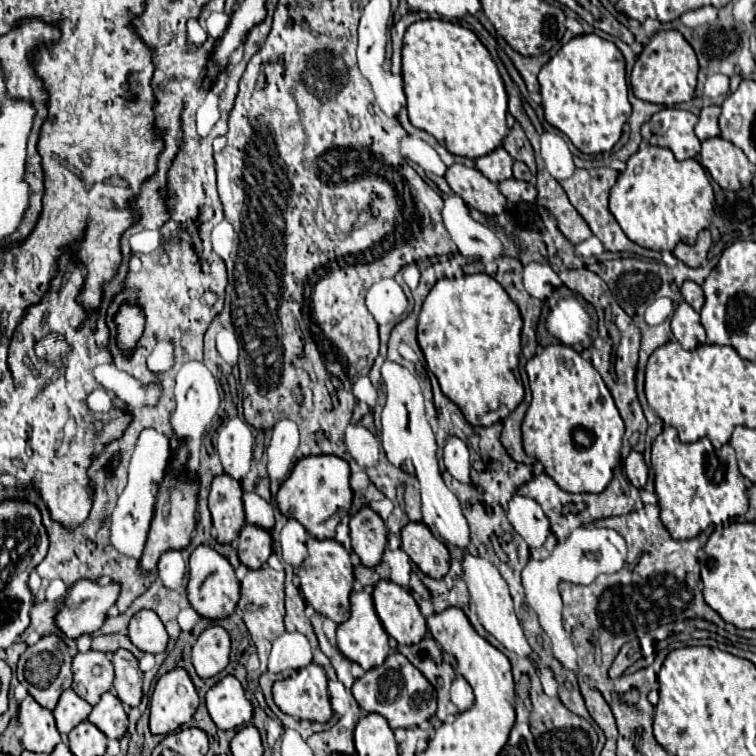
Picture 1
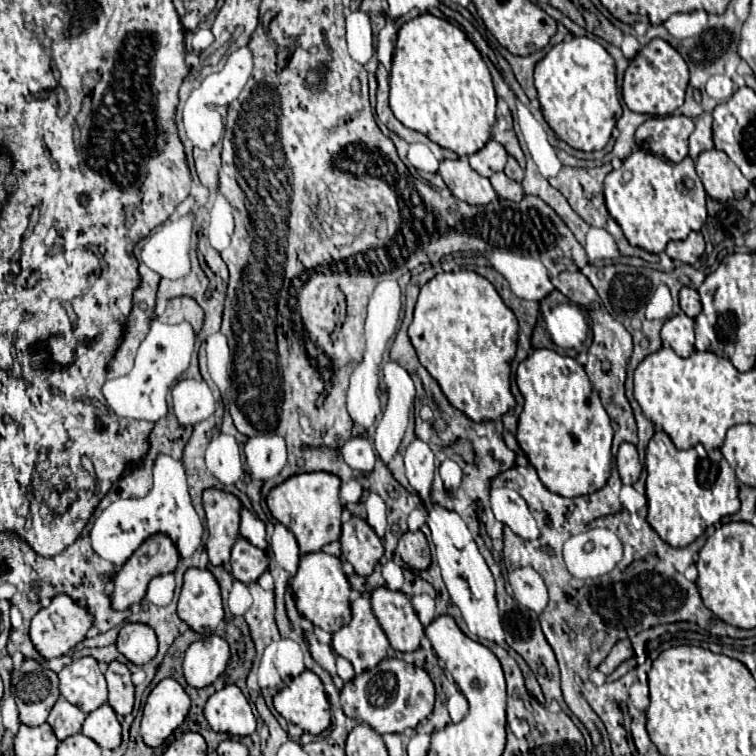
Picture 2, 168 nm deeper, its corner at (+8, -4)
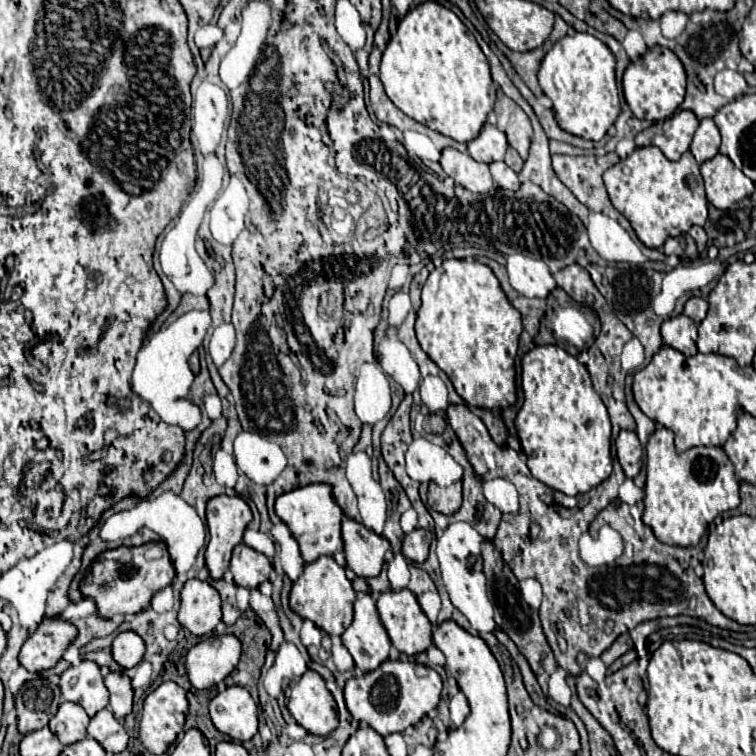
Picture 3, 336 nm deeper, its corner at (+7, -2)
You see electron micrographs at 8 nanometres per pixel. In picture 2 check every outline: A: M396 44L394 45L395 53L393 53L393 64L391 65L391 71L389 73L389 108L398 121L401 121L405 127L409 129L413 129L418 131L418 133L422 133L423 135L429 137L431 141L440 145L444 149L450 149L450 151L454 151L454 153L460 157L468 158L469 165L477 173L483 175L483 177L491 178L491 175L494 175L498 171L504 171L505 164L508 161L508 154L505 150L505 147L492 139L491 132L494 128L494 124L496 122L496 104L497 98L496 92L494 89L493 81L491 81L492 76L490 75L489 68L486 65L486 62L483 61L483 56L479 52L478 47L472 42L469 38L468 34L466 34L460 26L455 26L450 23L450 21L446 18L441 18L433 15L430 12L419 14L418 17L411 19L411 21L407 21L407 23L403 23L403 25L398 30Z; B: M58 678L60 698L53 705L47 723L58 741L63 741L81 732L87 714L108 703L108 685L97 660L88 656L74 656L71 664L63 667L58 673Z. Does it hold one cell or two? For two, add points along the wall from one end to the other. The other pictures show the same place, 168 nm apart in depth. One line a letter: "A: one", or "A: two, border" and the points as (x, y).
A: two, border (491, 137), (481, 148), (472, 152), (467, 157)
B: two, border (60, 696), (62, 695), (86, 714)

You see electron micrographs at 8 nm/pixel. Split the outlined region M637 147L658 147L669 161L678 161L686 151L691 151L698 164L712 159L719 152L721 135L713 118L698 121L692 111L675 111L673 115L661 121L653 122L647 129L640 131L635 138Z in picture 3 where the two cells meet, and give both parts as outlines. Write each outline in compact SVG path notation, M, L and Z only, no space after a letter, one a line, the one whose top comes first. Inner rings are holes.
M677 110L670 117L661 121L653 122L649 125L649 127L647 127L647 129L640 131L640 133L636 135L635 145L637 145L637 147L658 147L658 149L664 153L664 156L668 158L669 161L678 161L680 160L680 156L682 154L689 151L693 135L698 127L698 124L699 121L692 111Z
M704 118L699 121L694 132L689 151L691 151L698 164L712 159L719 152L721 135L713 118Z

